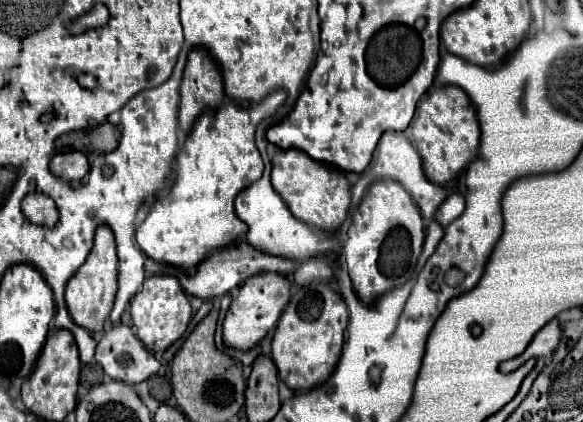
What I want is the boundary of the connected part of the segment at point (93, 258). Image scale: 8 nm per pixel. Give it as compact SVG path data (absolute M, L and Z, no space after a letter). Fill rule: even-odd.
M99 227L95 235L95 245L87 257L87 261L79 267L79 271L69 279L65 301L71 319L75 319L75 325L87 329L89 333L101 333L105 321L109 319L109 313L113 309L117 293L117 251L113 233L107 231L107 227Z

